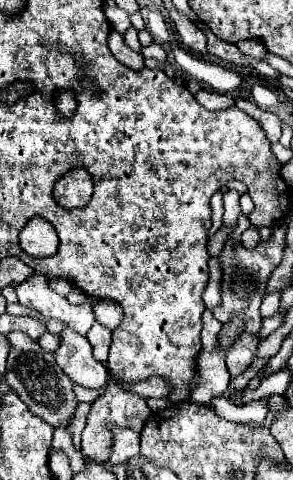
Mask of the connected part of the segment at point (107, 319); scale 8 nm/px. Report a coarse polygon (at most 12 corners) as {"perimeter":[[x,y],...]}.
{"perimeter":[[93,301],[97,323],[117,329],[123,309],[115,303]]}

